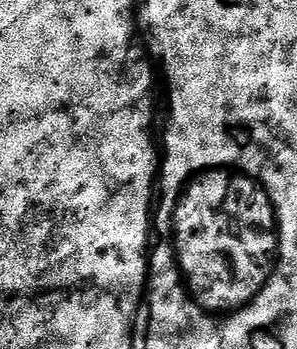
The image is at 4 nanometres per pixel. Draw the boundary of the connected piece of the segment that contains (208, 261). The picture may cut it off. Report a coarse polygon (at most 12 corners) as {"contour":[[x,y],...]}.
{"contour":[[258,180],[186,184],[172,242],[194,302],[229,313],[274,271]]}

